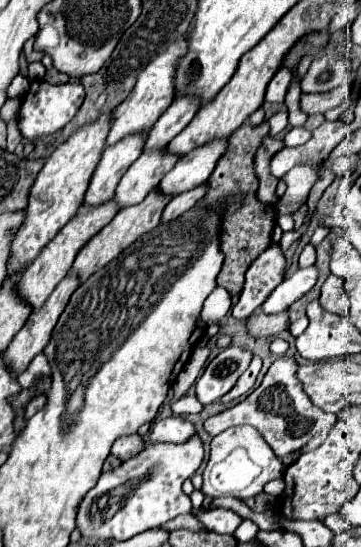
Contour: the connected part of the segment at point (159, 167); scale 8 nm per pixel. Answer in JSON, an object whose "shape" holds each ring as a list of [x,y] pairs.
{"shape":[[[157,151],[157,155],[141,155],[121,177],[113,197],[115,205],[125,209],[141,203],[159,185],[163,175],[173,169],[175,163],[177,159],[169,159],[163,151]]]}

